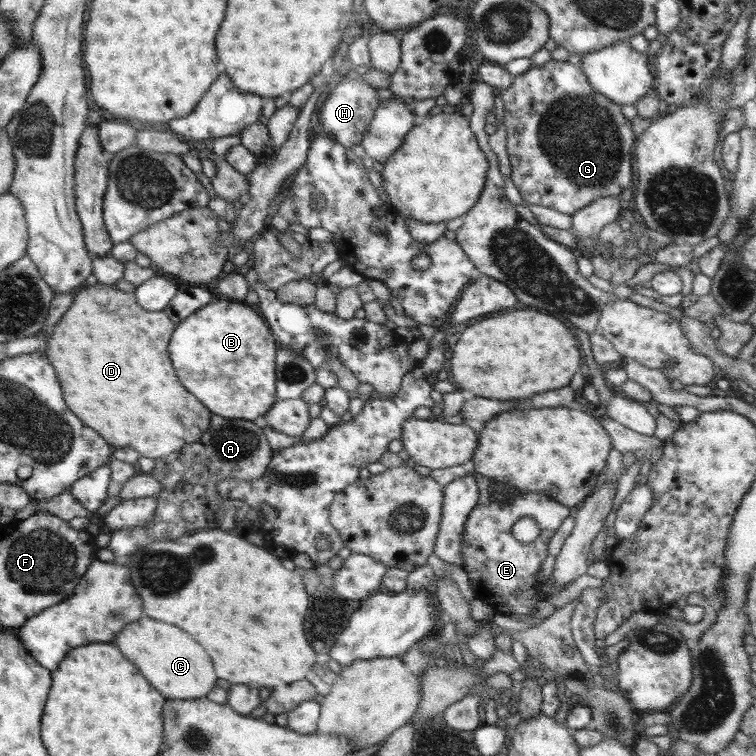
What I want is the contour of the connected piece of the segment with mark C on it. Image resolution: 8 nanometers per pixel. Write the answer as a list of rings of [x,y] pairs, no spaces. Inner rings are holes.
[[[146,615],[124,626],[112,643],[140,674],[166,699],[186,700],[207,696],[216,685],[210,656],[184,630]]]

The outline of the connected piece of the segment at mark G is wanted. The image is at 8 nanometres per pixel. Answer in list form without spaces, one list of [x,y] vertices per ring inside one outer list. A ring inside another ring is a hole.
[[[548,60],[548,62],[542,66],[532,66],[526,70],[524,74],[514,76],[512,84],[498,93],[501,95],[504,102],[506,146],[511,164],[511,178],[524,201],[571,215],[574,214],[576,210],[587,207],[588,204],[594,202],[596,199],[610,196],[620,197],[622,191],[630,186],[633,168],[632,153],[636,140],[631,122],[622,114],[621,105],[608,100],[608,97],[601,95],[592,88],[592,85],[588,82],[587,76],[582,72],[579,65],[574,65],[568,61]]]

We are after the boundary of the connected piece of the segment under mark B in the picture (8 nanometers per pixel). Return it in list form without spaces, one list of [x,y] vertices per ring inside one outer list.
[[[210,302],[198,308],[192,316],[180,322],[172,334],[168,352],[178,380],[188,392],[192,392],[210,412],[228,419],[256,420],[265,416],[277,402],[276,396],[276,352],[279,346],[275,337],[264,324],[263,317],[256,314],[244,302]]]

